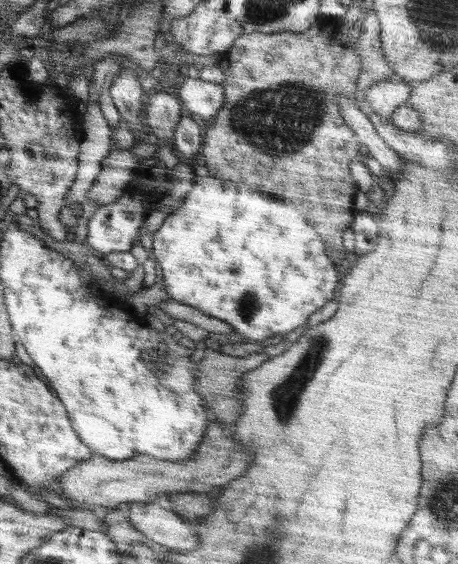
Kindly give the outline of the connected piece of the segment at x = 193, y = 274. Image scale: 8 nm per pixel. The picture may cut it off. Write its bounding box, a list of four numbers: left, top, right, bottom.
[152,175,340,340]

